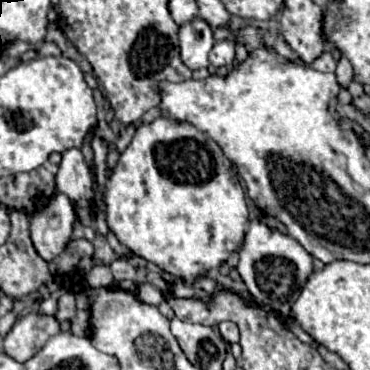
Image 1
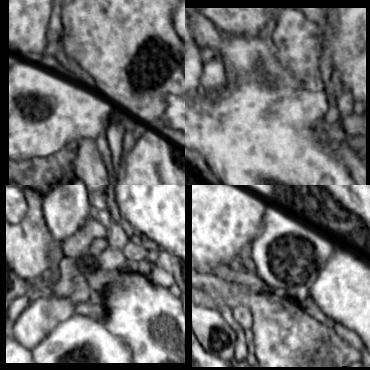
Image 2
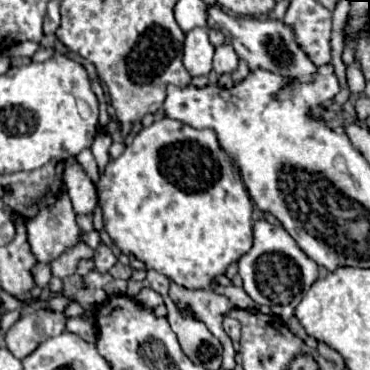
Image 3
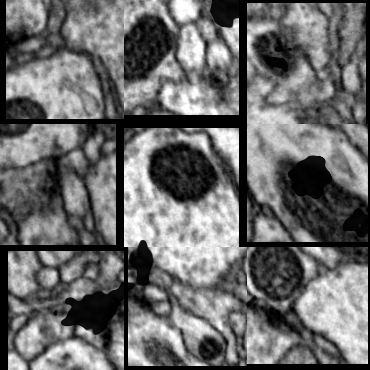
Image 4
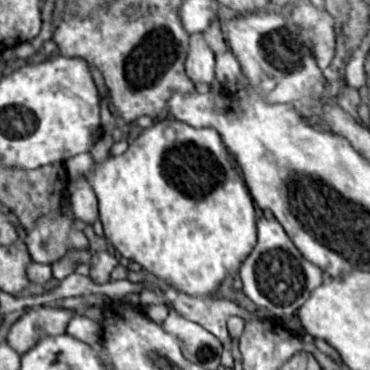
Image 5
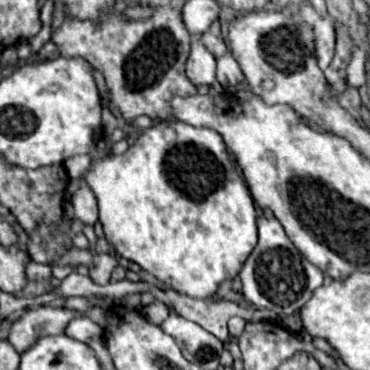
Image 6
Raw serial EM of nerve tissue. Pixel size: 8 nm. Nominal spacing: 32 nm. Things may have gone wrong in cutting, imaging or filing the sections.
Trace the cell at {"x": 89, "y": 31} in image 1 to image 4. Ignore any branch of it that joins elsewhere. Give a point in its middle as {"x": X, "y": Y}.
{"x": 125, "y": 29}

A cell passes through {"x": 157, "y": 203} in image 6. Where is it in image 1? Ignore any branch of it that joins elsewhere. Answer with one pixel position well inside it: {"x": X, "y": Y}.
{"x": 173, "y": 199}

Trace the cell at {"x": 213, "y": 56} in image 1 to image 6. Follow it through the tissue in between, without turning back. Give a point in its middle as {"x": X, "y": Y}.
{"x": 229, "y": 75}

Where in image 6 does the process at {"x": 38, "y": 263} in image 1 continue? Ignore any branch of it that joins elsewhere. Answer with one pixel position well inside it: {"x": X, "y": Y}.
{"x": 5, "y": 267}

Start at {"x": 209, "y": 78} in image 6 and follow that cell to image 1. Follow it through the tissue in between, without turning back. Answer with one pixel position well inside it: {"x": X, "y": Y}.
{"x": 196, "y": 39}

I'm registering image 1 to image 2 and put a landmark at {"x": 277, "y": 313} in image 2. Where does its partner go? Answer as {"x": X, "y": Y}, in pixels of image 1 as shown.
{"x": 263, "y": 329}

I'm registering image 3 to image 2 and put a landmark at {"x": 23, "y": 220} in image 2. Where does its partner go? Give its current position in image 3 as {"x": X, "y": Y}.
{"x": 9, "y": 242}

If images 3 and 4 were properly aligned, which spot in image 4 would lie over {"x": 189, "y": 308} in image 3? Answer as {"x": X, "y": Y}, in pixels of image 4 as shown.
{"x": 193, "y": 304}

